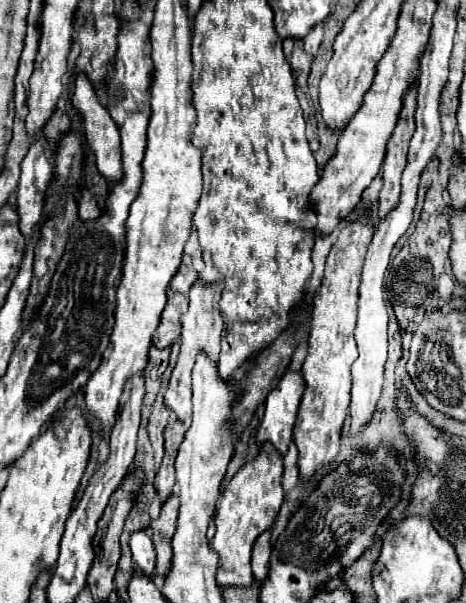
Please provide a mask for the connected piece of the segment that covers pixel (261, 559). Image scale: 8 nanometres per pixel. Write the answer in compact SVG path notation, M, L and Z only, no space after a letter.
M264 531L252 549L252 573L258 581L262 581L268 573L268 561L270 561L270 531Z

